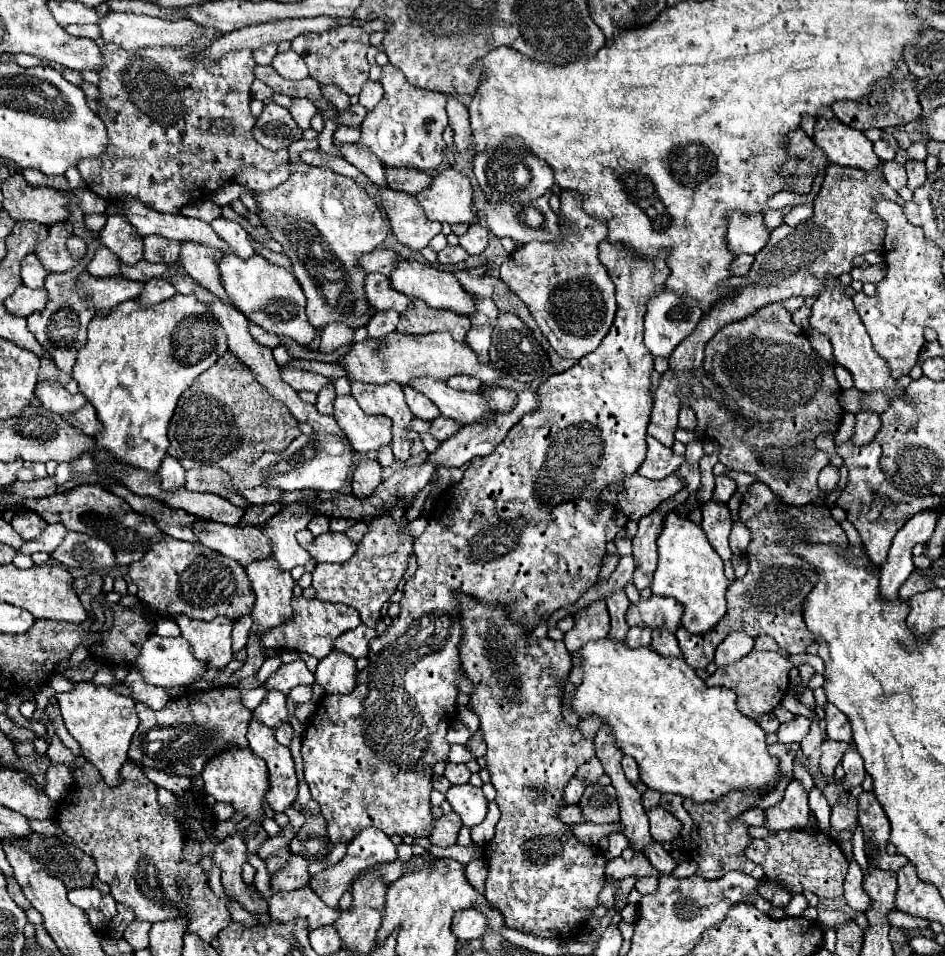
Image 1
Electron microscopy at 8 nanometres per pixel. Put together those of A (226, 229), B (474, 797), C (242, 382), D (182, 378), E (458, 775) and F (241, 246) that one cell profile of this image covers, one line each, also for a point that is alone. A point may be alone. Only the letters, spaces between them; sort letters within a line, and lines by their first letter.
A F
B
C
D
E

